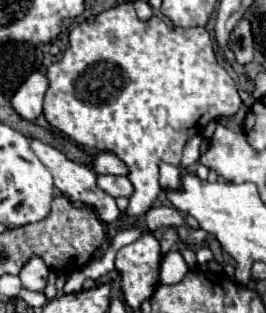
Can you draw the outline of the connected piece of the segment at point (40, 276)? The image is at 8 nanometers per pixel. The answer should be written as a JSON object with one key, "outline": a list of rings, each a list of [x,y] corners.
{"outline":[[[32,258],[22,270],[20,270],[20,280],[26,290],[32,292],[44,292],[46,288],[46,278],[48,278],[48,268],[40,258]]]}

